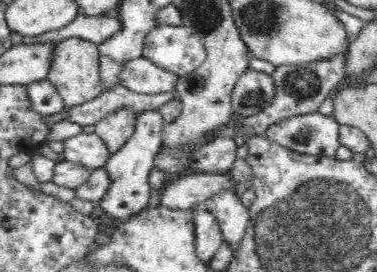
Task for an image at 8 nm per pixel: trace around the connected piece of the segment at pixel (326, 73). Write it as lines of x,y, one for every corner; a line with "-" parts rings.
337,54
333,58
321,60
321,62
309,62
309,64
277,66
272,74
275,83
275,101
265,111
253,116
245,117
242,122
242,132
245,136
263,136
271,124
277,124
285,118
317,112
327,101
331,90
334,90
345,76
346,54

